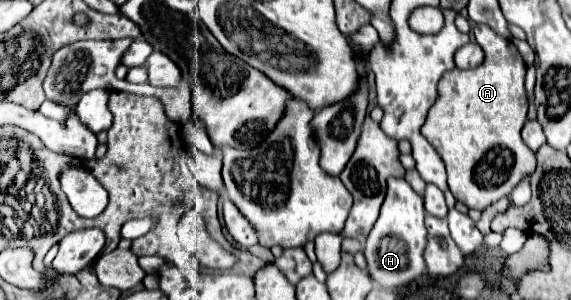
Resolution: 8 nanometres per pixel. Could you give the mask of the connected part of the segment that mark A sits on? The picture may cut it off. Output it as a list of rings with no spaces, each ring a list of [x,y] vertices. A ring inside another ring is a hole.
[[[476,25],[473,33],[486,53],[484,63],[470,71],[444,73],[438,85],[438,99],[428,111],[422,135],[442,157],[456,201],[468,209],[484,211],[536,171],[536,155],[520,137],[528,112],[524,59],[512,39],[496,35],[488,25]]]

